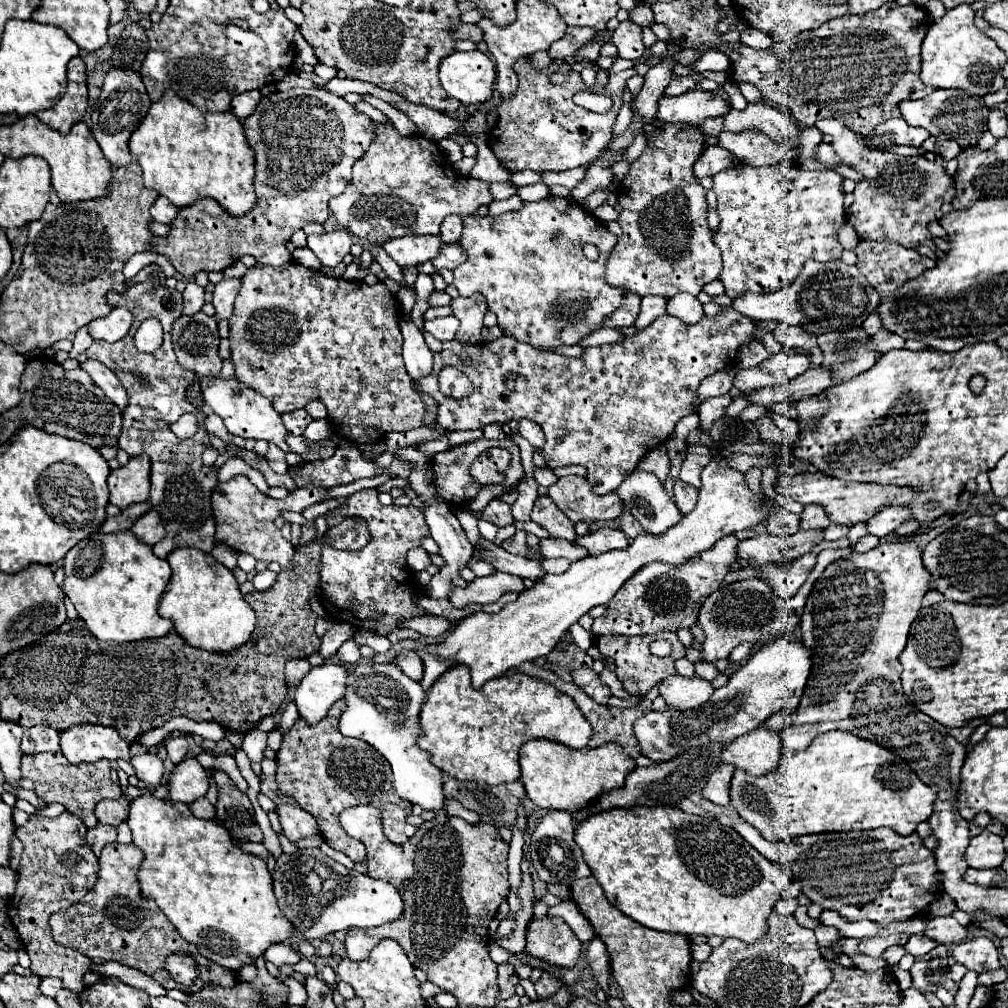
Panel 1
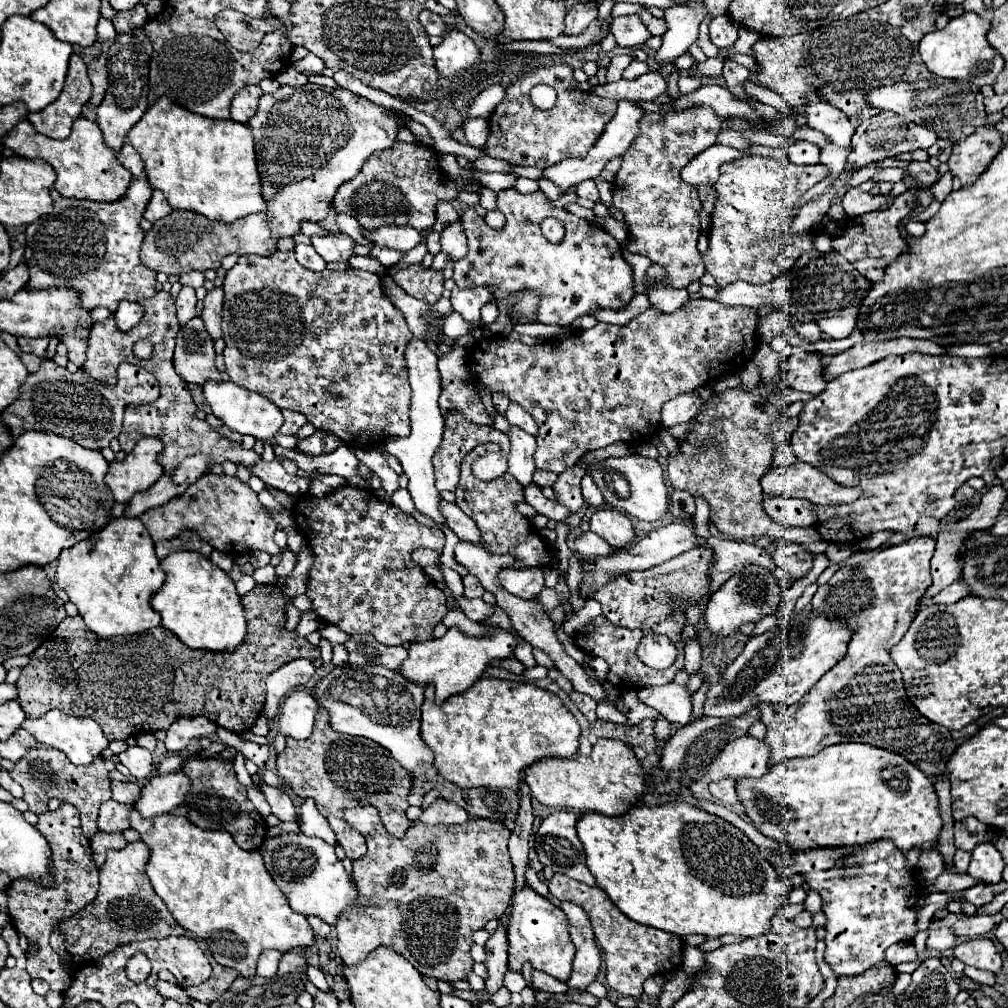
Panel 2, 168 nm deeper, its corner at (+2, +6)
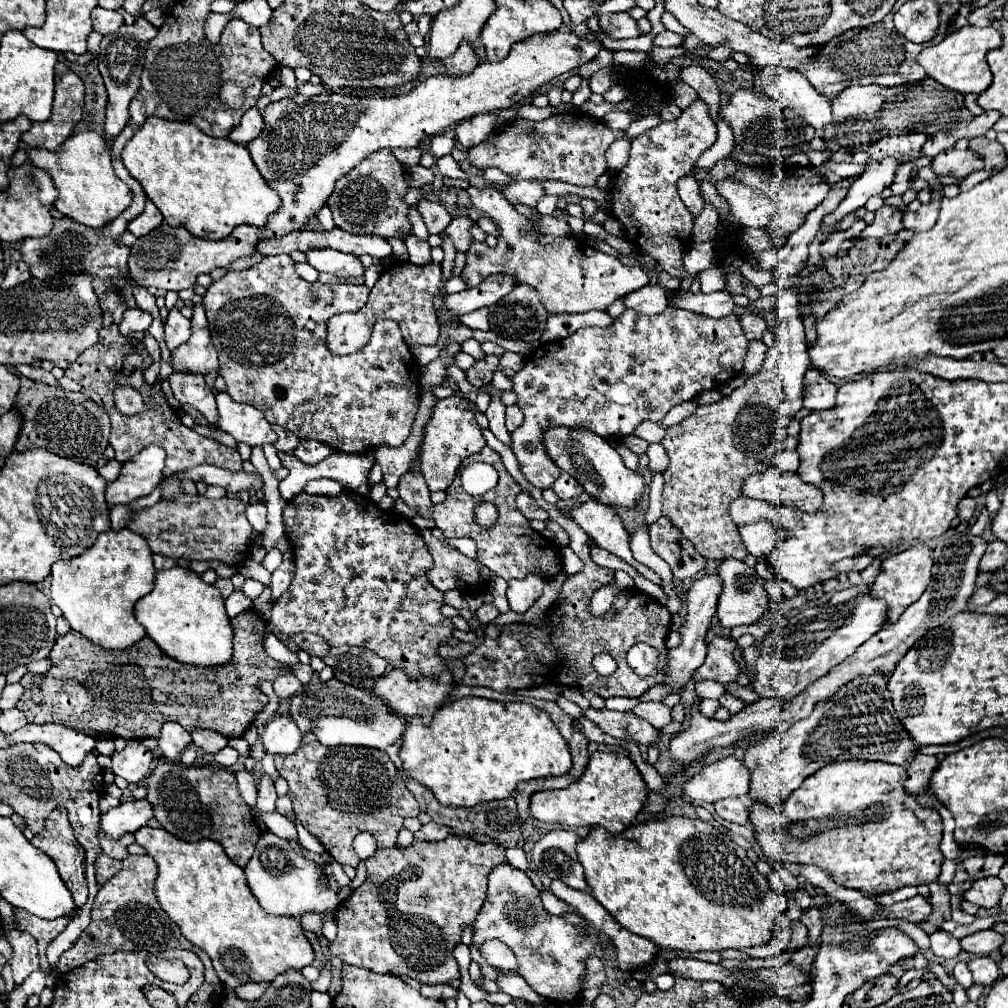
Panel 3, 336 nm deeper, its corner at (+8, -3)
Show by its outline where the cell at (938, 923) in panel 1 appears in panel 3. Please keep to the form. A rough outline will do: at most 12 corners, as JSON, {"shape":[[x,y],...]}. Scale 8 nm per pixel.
{"shape":[[986,929],[960,939],[964,951],[990,955],[1002,935]]}

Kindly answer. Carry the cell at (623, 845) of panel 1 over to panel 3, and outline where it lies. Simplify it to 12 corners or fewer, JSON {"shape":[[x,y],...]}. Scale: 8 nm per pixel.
{"shape":[[670,815],[576,851],[594,899],[658,947],[764,945],[788,899]]}

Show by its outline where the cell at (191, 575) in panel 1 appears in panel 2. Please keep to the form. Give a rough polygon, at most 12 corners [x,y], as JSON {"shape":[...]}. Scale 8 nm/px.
{"shape":[[198,552],[160,562],[150,606],[188,648],[234,650],[246,618]]}

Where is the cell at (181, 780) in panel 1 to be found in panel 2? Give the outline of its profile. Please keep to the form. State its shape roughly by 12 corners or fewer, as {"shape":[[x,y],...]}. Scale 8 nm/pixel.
{"shape":[[182,770],[154,776],[132,808],[154,818],[180,806],[188,778]]}

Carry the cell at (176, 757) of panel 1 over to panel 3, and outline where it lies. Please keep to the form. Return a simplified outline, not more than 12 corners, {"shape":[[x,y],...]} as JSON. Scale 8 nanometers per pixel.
{"shape":[[164,723],[158,747],[174,761],[192,743],[180,723]]}

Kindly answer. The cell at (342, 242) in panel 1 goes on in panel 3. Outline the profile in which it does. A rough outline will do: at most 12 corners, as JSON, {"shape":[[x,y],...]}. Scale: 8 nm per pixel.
{"shape":[[310,249],[314,269],[342,279],[364,273],[360,259],[336,249]]}

